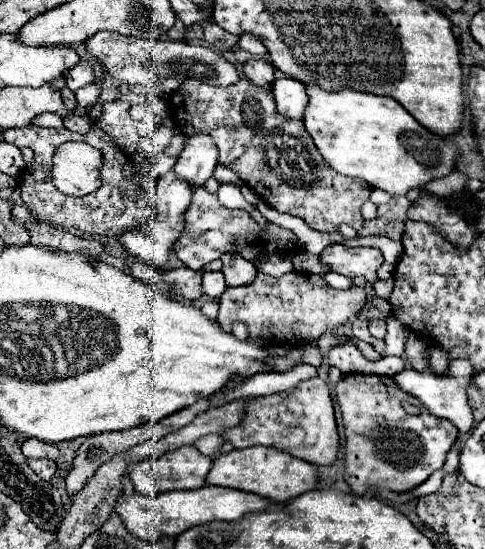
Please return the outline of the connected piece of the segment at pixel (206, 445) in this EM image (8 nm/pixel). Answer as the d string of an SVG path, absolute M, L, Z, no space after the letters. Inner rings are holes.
M208 435L204 439L198 439L194 445L200 449L202 455L208 455L208 457L218 457L220 455L220 447L222 447L222 437L220 435Z

